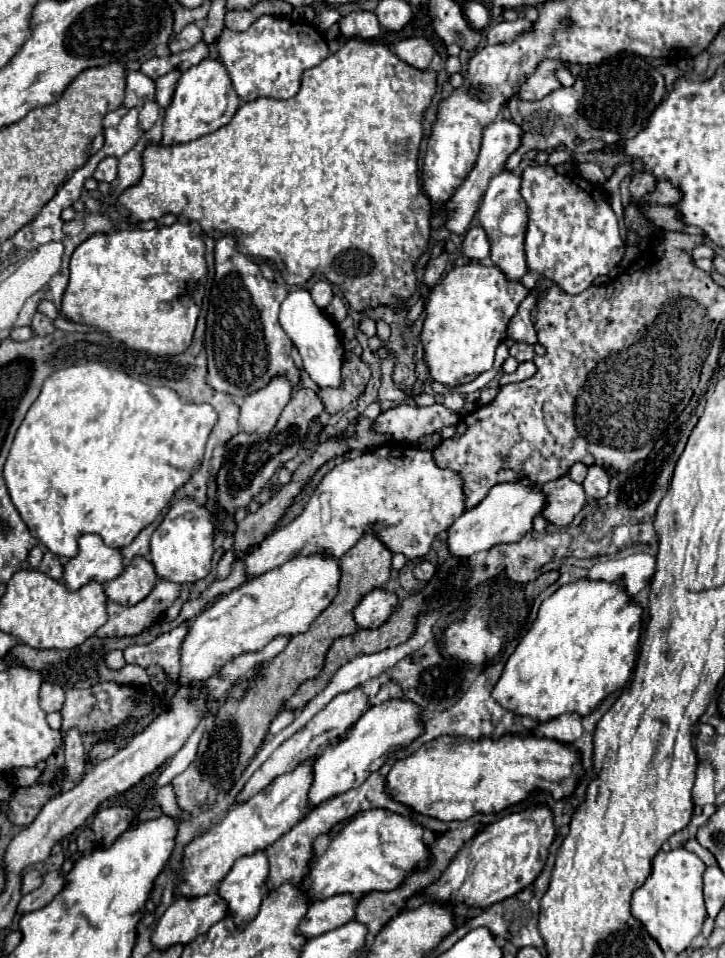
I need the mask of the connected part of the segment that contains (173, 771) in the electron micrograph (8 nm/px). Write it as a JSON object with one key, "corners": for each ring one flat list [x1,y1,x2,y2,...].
{"corners":[[205,720,197,726,197,730,193,732,193,736,187,740,187,744,171,758,171,762,169,762,169,764,165,766,165,770,159,774,157,786,169,784,177,774,181,774,181,772,193,762,193,758,195,758,195,754,197,754,199,740,201,740,201,736,203,736,203,730,205,730]]}

